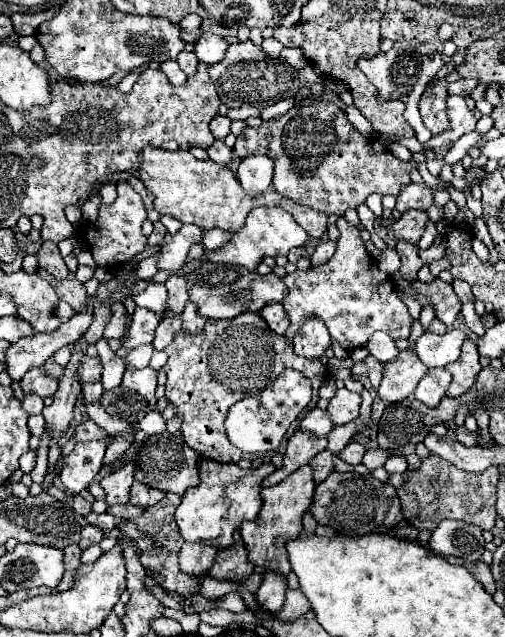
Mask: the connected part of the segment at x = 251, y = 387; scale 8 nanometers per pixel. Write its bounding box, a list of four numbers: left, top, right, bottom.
[163,313,327,463]

